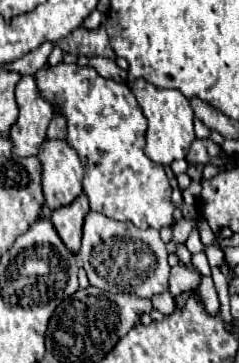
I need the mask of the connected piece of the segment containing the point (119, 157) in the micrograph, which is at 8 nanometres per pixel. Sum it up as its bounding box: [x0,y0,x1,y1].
[35,63,175,229]

